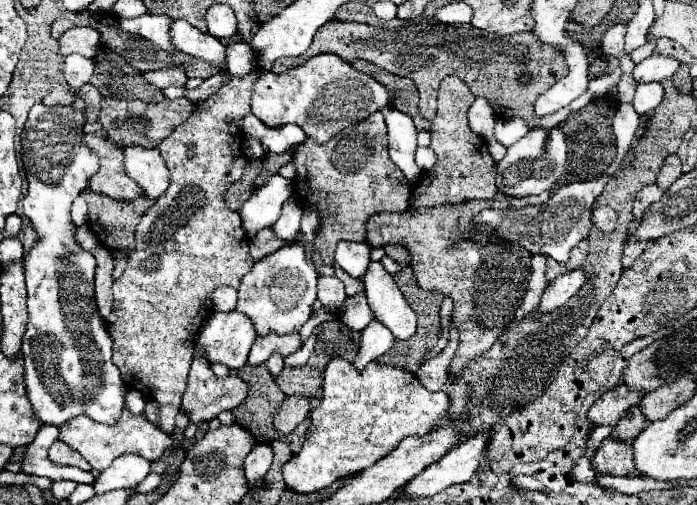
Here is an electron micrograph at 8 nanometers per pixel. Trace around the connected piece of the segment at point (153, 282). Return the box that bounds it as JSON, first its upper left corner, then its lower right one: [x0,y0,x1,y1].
[105,72,255,434]

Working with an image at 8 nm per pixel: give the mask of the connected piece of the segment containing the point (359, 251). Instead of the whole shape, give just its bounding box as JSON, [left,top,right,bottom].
[335,242,371,282]

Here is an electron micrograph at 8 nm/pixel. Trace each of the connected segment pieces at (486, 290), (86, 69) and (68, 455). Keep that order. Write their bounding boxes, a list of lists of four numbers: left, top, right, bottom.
[[367,194,531,374],[63,54,95,90],[53,440,91,470]]

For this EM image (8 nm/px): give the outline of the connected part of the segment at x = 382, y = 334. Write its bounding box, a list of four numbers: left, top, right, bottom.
[353,320,393,370]

